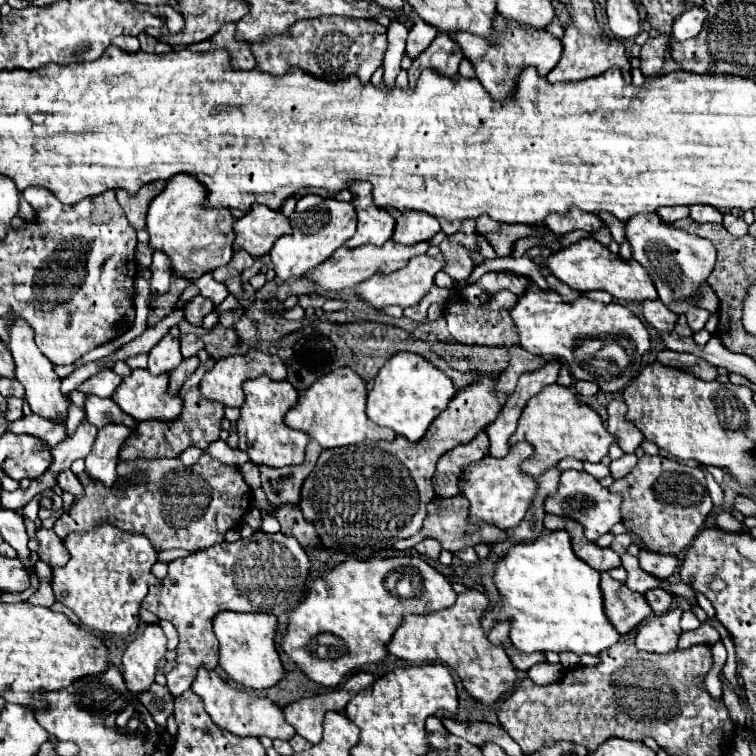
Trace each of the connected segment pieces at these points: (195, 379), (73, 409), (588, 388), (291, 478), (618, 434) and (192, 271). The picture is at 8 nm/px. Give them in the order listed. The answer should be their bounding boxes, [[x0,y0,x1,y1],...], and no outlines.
[[120,365,224,461],[66,403,86,435],[574,381,600,397],[258,441,322,511],[608,399,644,453],[146,177,234,281]]

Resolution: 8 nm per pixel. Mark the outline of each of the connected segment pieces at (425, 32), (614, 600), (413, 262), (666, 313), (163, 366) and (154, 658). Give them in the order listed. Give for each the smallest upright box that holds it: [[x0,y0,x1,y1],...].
[[406,19,438,59],[600,573,652,635],[356,255,446,309],[642,301,678,331],[148,335,182,375],[122,625,166,693]]

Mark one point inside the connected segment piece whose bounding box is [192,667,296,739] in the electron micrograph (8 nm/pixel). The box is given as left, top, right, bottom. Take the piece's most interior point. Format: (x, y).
(233, 709)

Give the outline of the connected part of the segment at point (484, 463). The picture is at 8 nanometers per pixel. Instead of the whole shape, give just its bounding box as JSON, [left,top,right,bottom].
[458,443,536,529]

